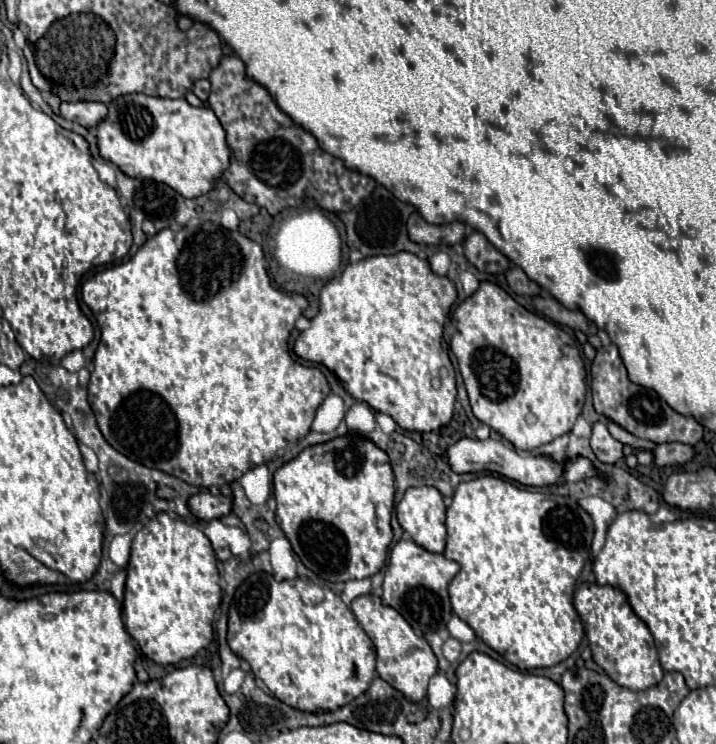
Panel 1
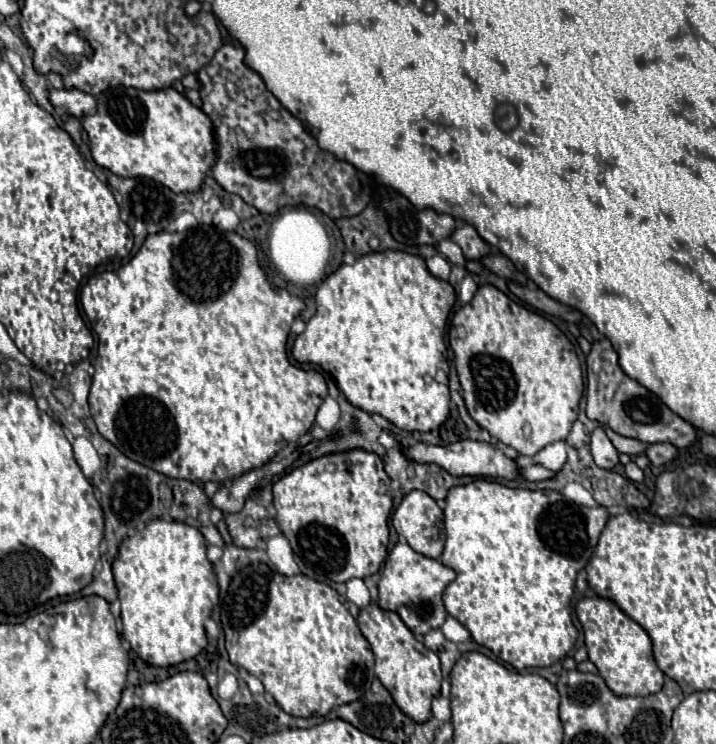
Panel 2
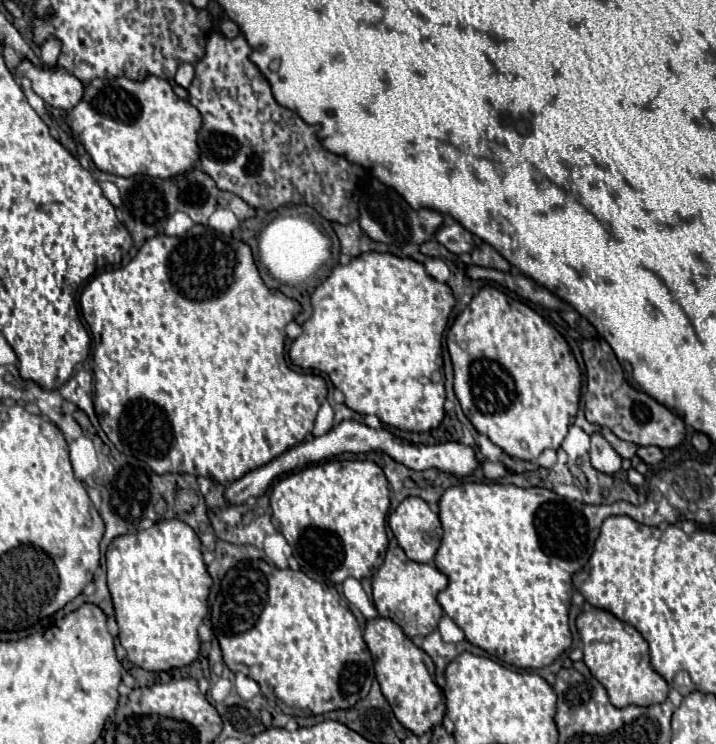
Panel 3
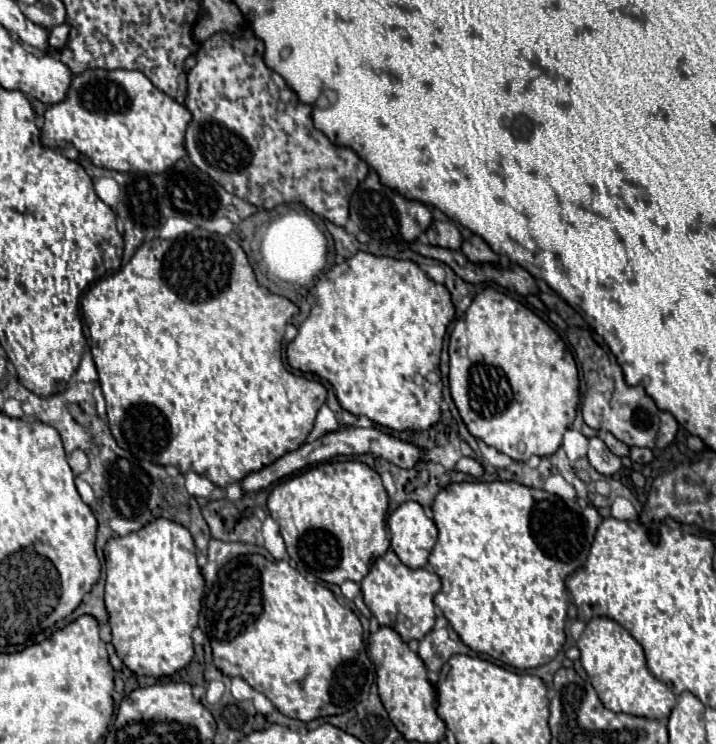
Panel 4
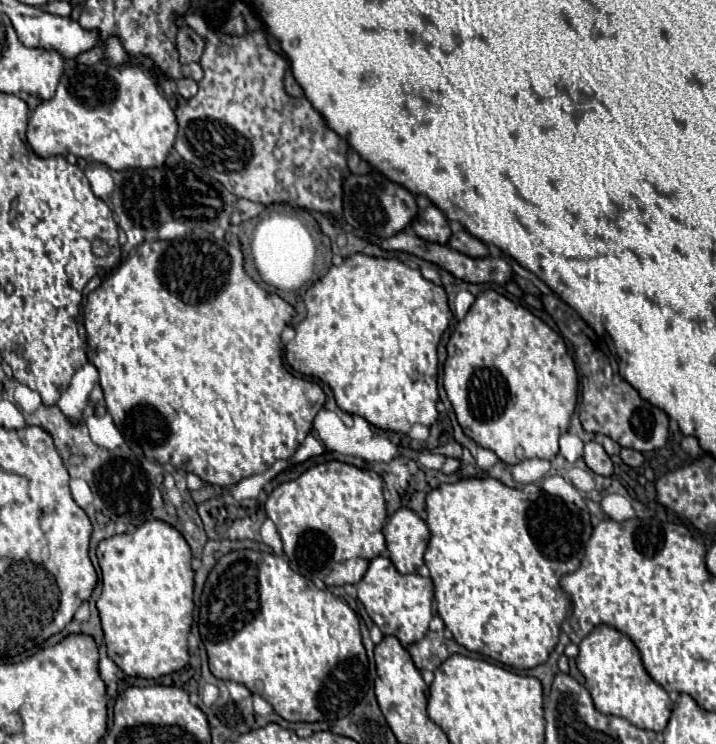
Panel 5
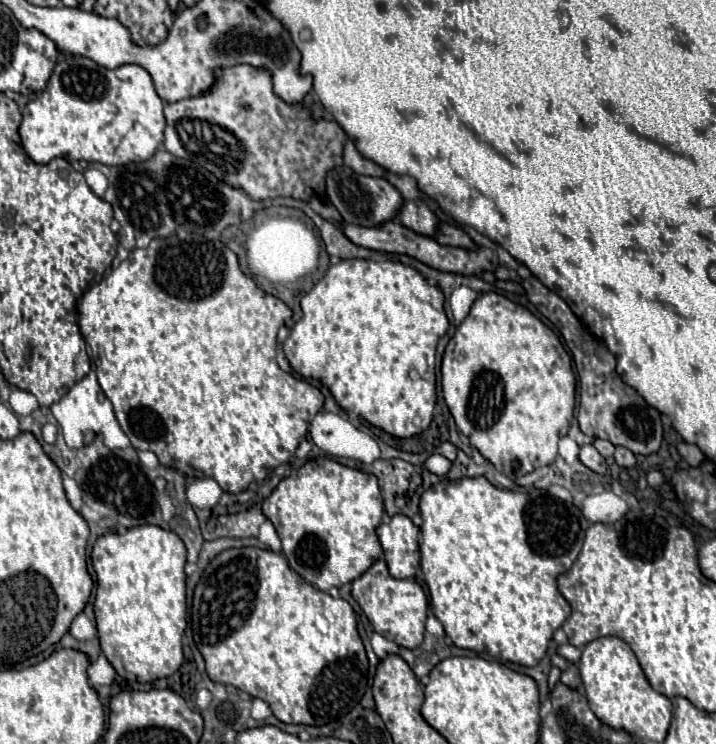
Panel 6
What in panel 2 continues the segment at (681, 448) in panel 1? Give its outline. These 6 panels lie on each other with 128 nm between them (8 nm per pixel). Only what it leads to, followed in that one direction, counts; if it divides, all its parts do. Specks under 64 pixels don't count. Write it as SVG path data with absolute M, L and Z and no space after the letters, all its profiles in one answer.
M650 444L646 448L646 456L654 466L662 466L676 456L676 448L672 444Z

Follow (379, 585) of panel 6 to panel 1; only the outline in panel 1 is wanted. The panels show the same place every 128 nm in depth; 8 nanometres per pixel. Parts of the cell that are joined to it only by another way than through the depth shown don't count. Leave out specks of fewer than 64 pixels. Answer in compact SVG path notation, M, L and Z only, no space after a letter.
M402 538L392 550L382 584L382 602L390 608L396 608L404 620L420 634L436 632L446 626L452 616L448 600L448 584L458 574L460 566L452 560L446 560L442 554L432 554L410 538Z

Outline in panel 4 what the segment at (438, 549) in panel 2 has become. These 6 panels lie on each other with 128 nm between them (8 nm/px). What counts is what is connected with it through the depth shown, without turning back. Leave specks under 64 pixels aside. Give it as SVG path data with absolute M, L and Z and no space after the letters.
M416 502L398 506L388 518L392 550L408 568L424 568L436 544L438 530Z

